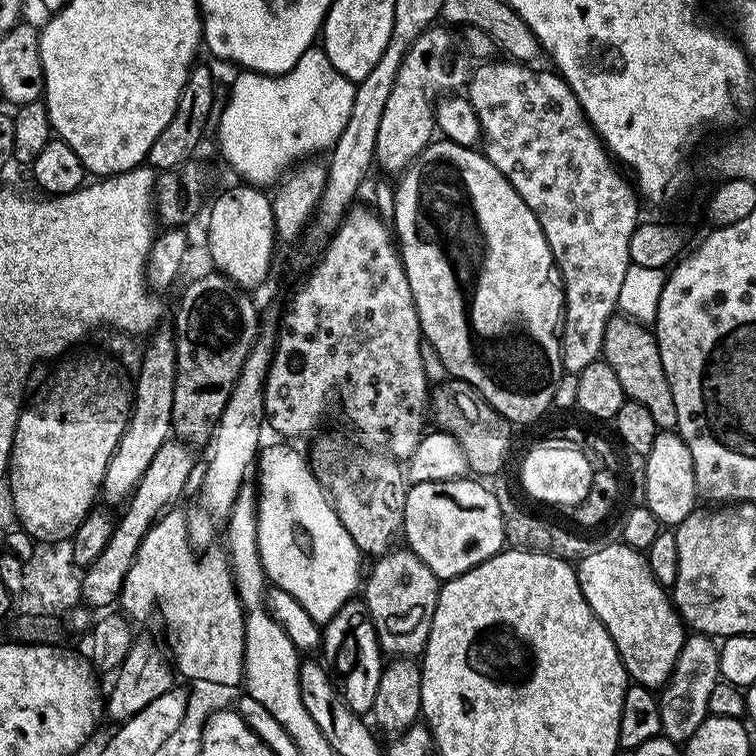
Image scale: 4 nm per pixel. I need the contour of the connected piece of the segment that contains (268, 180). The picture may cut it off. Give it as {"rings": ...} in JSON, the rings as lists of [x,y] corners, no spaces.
{"rings":[[[321,47],[308,48],[290,71],[278,76],[241,71],[218,122],[218,146],[225,162],[249,185],[273,185],[299,160],[335,146],[346,128],[356,86],[338,72]]]}

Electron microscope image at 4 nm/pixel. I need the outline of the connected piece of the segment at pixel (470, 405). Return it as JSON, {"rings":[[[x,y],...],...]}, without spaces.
{"rings":[[[448,378],[437,383],[430,392],[430,416],[436,419],[435,427],[448,433],[462,446],[462,454],[468,459],[468,467],[477,477],[495,477],[504,468],[508,460],[508,451],[512,448],[512,431],[514,425],[507,420],[494,406],[484,401],[484,397],[471,388],[465,380]]]}

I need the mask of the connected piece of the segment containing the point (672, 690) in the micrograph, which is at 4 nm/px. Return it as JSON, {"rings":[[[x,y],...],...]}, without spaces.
{"rings":[[[703,634],[685,635],[684,645],[678,654],[672,675],[658,696],[664,739],[674,741],[677,746],[687,744],[694,730],[698,730],[698,726],[702,726],[702,722],[708,719],[710,694],[721,680],[720,650],[717,641]]]}

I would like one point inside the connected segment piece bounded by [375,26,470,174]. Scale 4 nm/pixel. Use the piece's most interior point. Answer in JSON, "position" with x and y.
{"position":[433,67]}

